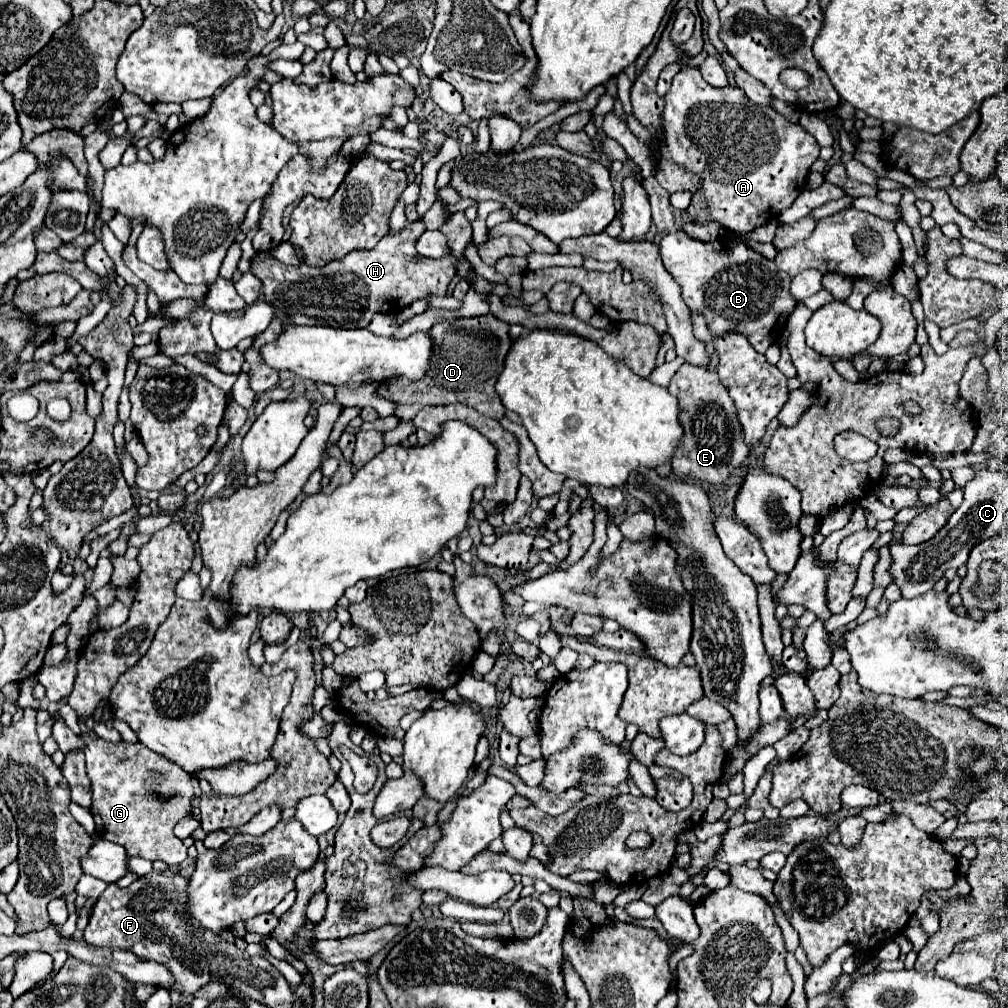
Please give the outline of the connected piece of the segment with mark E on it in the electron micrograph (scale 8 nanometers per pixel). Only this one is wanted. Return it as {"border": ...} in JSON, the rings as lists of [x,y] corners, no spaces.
{"border":[[[684,363],[672,377],[668,391],[678,399],[680,419],[684,423],[684,439],[680,441],[678,455],[672,459],[672,471],[680,479],[704,481],[710,485],[722,485],[730,479],[734,467],[738,467],[746,455],[748,445],[742,443],[742,431],[736,423],[736,407],[718,381],[714,371]]]}

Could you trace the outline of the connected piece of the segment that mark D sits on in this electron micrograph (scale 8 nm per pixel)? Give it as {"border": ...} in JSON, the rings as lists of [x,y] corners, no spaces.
{"border":[[[488,313],[482,317],[436,323],[430,333],[436,339],[436,355],[432,357],[432,367],[428,375],[420,379],[420,383],[412,383],[408,379],[390,379],[388,383],[384,383],[384,395],[396,403],[394,415],[400,421],[412,421],[414,413],[426,405],[462,403],[474,407],[486,417],[504,417],[506,409],[494,385],[500,375],[500,365],[504,369],[504,359],[512,345],[508,323]]]}

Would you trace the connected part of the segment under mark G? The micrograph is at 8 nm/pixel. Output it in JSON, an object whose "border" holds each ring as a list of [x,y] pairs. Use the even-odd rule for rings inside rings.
{"border":[[[94,739],[84,747],[84,755],[86,755],[86,775],[92,783],[92,807],[90,807],[90,811],[92,811],[92,817],[96,823],[96,835],[100,839],[122,845],[128,851],[128,855],[132,855],[132,857],[142,857],[148,861],[162,859],[168,865],[180,865],[186,859],[186,845],[180,839],[176,839],[176,835],[172,833],[172,827],[186,813],[192,811],[190,801],[194,797],[194,787],[192,787],[192,779],[188,777],[188,773],[184,773],[178,765],[166,761],[158,753],[150,751],[142,743],[114,745],[114,743],[108,743],[104,739]],[[146,763],[164,763],[164,775],[166,775],[164,785],[158,785],[148,777]]]}

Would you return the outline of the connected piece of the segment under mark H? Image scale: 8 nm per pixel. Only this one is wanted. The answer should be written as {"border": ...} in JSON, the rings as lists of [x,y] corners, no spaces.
{"border":[[[462,211],[453,213],[443,224],[442,233],[447,237],[450,246],[450,255],[446,259],[426,259],[418,255],[414,249],[416,239],[422,235],[422,223],[420,219],[414,223],[408,223],[400,233],[396,235],[386,235],[382,241],[370,249],[370,251],[350,251],[344,259],[340,261],[330,261],[324,267],[310,267],[310,265],[284,265],[280,261],[274,261],[270,253],[256,253],[250,261],[252,273],[262,281],[264,285],[264,295],[266,301],[278,307],[280,315],[288,315],[292,323],[298,325],[300,317],[310,317],[316,319],[322,325],[328,327],[368,327],[372,321],[374,313],[388,313],[388,311],[402,311],[404,307],[412,305],[416,299],[422,299],[430,293],[434,295],[444,295],[448,283],[454,279],[454,257],[462,257],[464,245],[472,237],[472,225],[466,219]]]}

